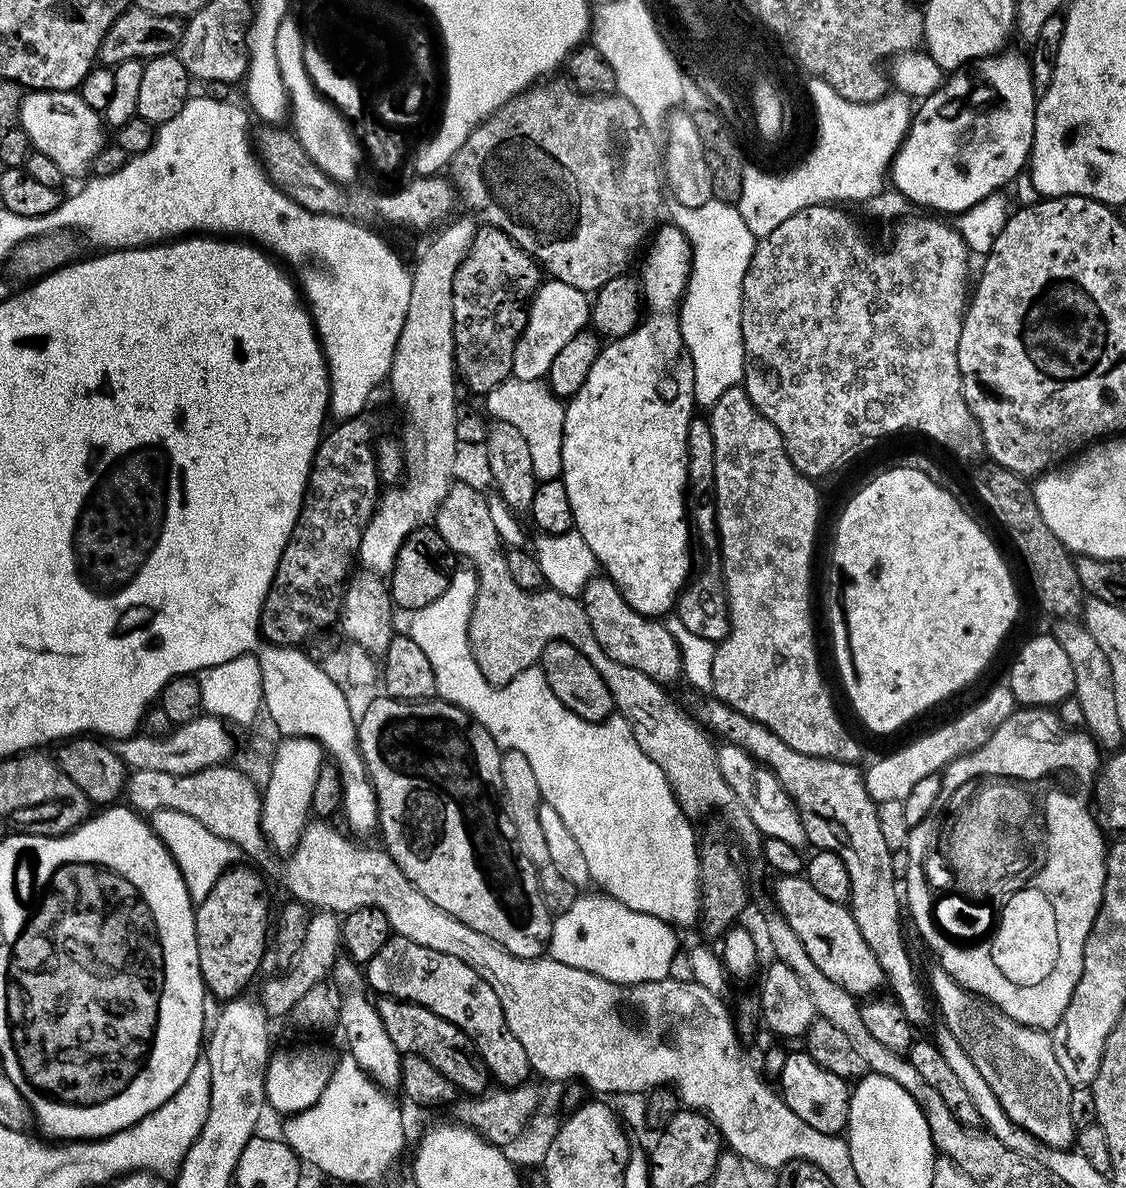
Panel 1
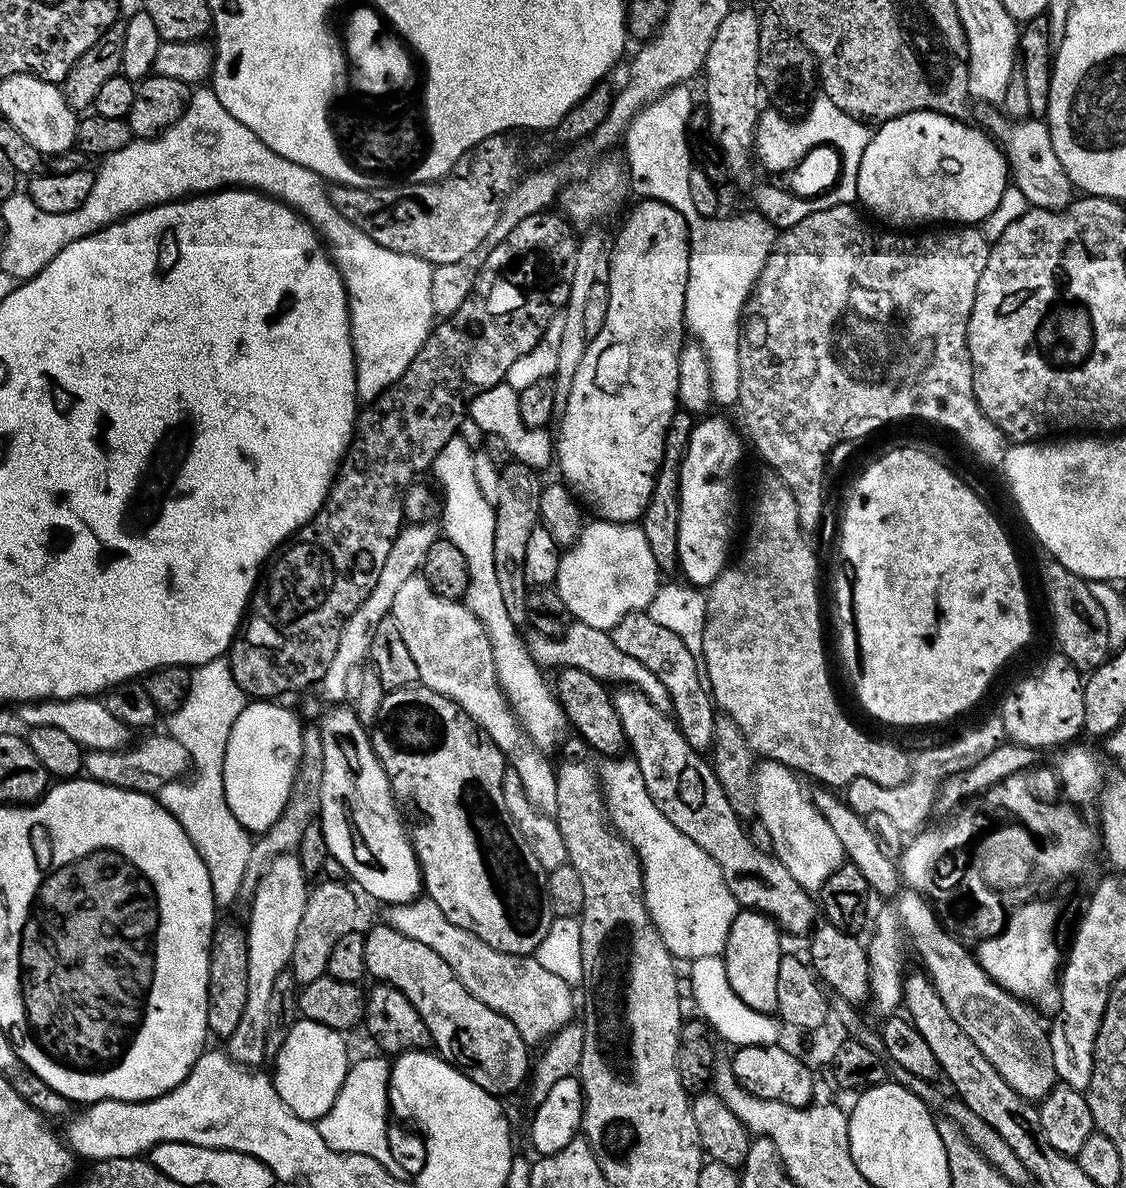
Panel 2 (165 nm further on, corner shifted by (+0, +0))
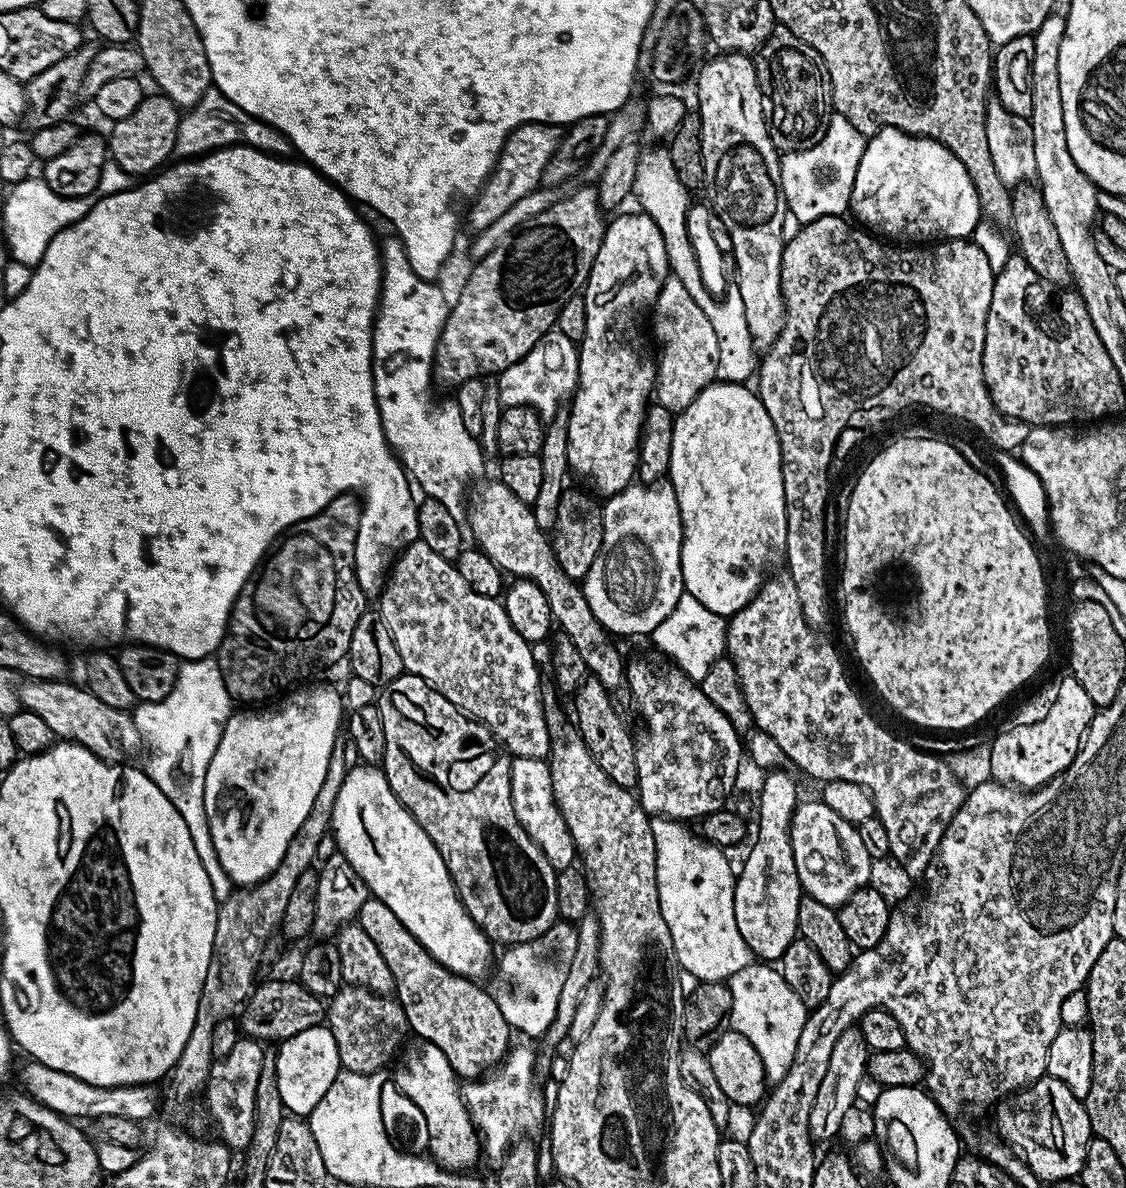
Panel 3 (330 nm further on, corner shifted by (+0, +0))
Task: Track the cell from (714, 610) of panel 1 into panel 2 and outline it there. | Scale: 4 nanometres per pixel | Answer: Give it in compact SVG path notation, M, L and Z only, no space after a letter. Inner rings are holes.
M677 410L668 427L660 471L656 474L654 490L650 494L650 502L642 517L642 527L646 534L646 540L650 542L650 550L653 551L660 571L664 574L672 571L675 573L678 568L676 543L678 542L678 526L680 525L680 476L693 427L693 413Z

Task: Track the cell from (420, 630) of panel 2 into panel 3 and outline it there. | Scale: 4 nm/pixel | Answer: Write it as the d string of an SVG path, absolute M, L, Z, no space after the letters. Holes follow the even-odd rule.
M418 539L397 556L395 564L392 565L388 573L388 583L384 585L384 591L378 597L378 603L380 603L378 611L394 638L394 646L398 646L398 654L402 654L405 673L422 678L434 690L441 692L447 700L454 702L454 706L459 708L461 712L465 712L472 719L479 720L481 724L485 724L492 731L492 735L496 737L497 741L512 756L542 760L551 753L552 739L546 726L544 703L540 698L542 691L540 668L536 665L535 654L532 653L535 652L533 645L528 644L526 638L522 638L522 634L518 634L518 630L514 630L514 626L510 626L510 618L506 618L506 610L503 603L497 597L483 596L474 590L470 590L470 586L466 586L466 581L462 579L462 574L458 574L453 561L442 558L434 550L430 550L430 547L426 546L426 542Z

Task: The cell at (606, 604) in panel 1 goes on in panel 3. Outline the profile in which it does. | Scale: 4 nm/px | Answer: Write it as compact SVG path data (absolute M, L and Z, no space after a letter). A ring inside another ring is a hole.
M636 660L627 665L626 688L632 691L636 704L640 707L640 716L644 719L644 728L648 736L639 737L636 745L638 762L638 782L636 788L640 805L652 818L667 818L681 822L699 821L711 812L721 811L725 807L724 799L732 792L736 784L736 775L740 772L742 760L742 736L728 721L726 714L702 694L699 683L691 680L685 672L675 666L655 668L652 664L643 664Z

